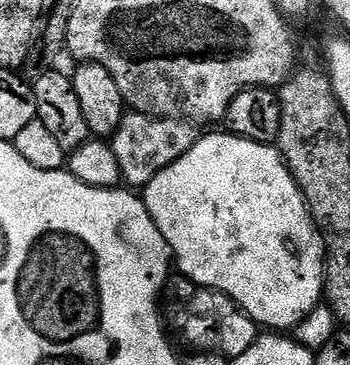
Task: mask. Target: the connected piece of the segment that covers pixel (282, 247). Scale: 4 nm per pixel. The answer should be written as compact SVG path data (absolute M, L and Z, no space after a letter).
M201 134L198 142L189 151L182 153L182 157L174 161L174 165L162 169L162 173L158 173L158 177L154 177L154 181L150 181L148 186L143 188L144 207L150 213L154 225L158 225L162 237L166 237L168 247L172 250L175 266L177 268L180 266L179 274L183 278L190 283L195 283L197 288L230 297L233 304L241 311L245 311L261 328L271 329L276 333L291 332L314 308L321 306L324 293L324 238L320 235L320 230L316 228L316 222L308 211L308 202L304 200L304 194L298 189L279 150L275 146L255 143L240 135L223 134Z

